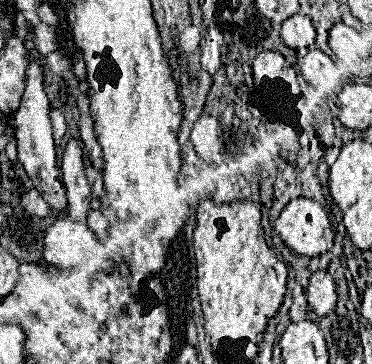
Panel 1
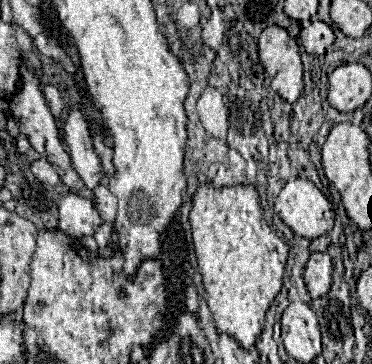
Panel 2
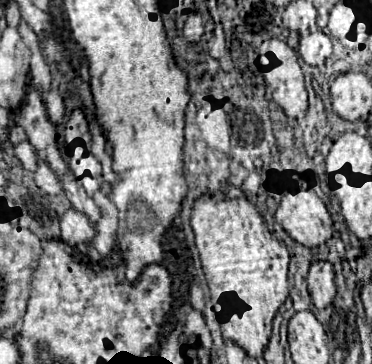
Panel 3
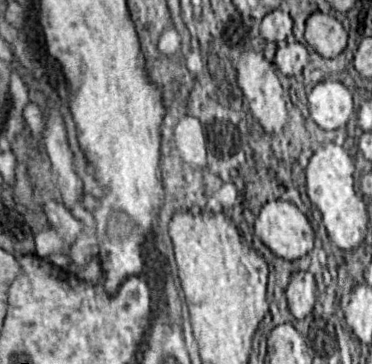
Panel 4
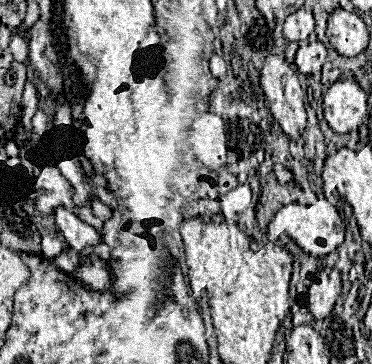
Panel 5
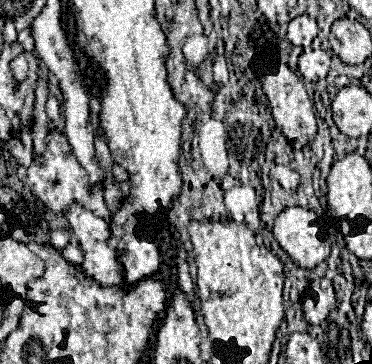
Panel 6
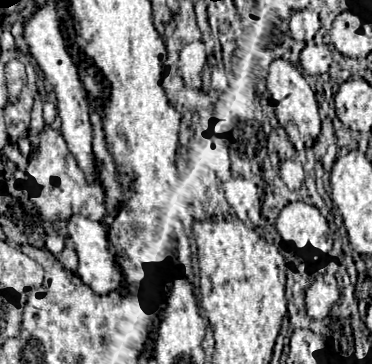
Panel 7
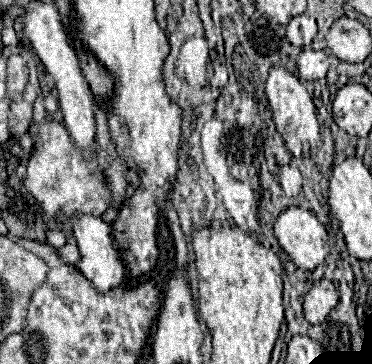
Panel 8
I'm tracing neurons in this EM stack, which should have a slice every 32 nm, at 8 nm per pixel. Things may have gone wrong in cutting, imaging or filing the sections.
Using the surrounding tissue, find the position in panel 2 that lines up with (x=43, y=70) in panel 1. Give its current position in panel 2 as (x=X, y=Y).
(x=32, y=53)

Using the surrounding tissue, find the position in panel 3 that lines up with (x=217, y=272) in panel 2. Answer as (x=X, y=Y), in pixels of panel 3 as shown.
(x=222, y=277)

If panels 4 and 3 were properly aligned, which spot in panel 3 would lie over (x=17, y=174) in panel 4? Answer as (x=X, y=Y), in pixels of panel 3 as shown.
(x=37, y=161)

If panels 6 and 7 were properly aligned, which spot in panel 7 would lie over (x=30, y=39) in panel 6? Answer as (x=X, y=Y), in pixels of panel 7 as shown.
(x=27, y=44)

